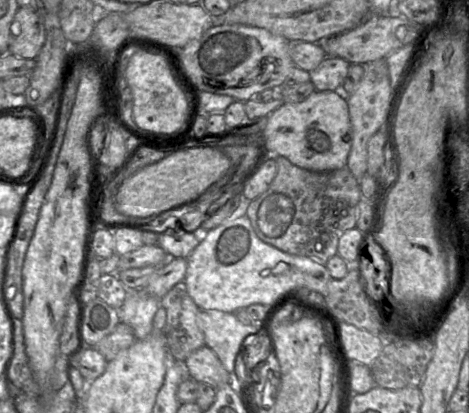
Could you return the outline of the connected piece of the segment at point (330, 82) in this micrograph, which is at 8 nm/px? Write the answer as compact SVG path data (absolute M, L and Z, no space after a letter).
M326 56L319 66L310 72L310 81L317 91L336 90L347 76L350 63L337 56Z

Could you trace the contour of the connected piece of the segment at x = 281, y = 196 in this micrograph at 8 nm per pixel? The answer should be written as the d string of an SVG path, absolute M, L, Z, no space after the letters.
M283 156L273 157L277 174L268 189L250 201L246 216L263 242L286 253L326 264L337 254L343 233L356 227L357 205L361 199L359 182L347 166L315 172L298 167Z

